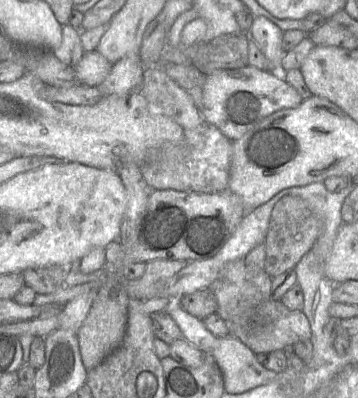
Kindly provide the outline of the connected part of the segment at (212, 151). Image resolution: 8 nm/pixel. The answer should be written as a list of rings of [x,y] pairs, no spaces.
[[[207,122],[196,128],[183,129],[182,143],[164,143],[150,149],[138,163],[146,184],[152,189],[200,193],[216,193],[229,189],[233,142]]]

